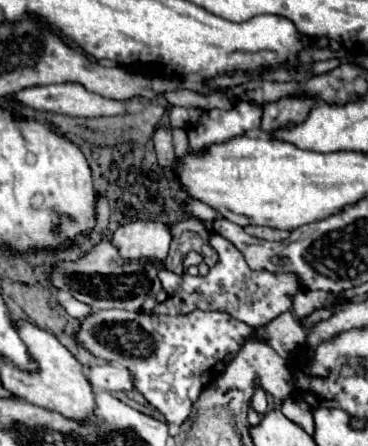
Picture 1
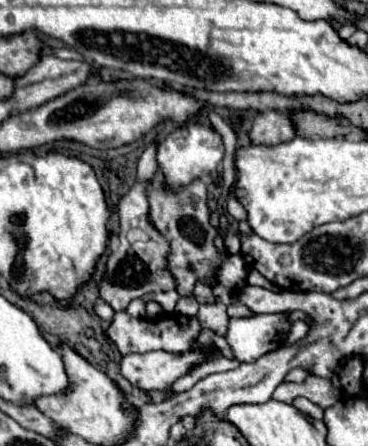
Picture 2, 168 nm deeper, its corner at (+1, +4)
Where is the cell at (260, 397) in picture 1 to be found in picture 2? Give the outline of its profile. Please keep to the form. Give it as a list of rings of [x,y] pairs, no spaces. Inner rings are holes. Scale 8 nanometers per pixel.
[[[255,314],[251,318],[233,318],[227,332],[227,342],[239,362],[255,362],[263,354],[277,348],[285,336],[277,330],[287,332],[289,322],[285,314]]]

